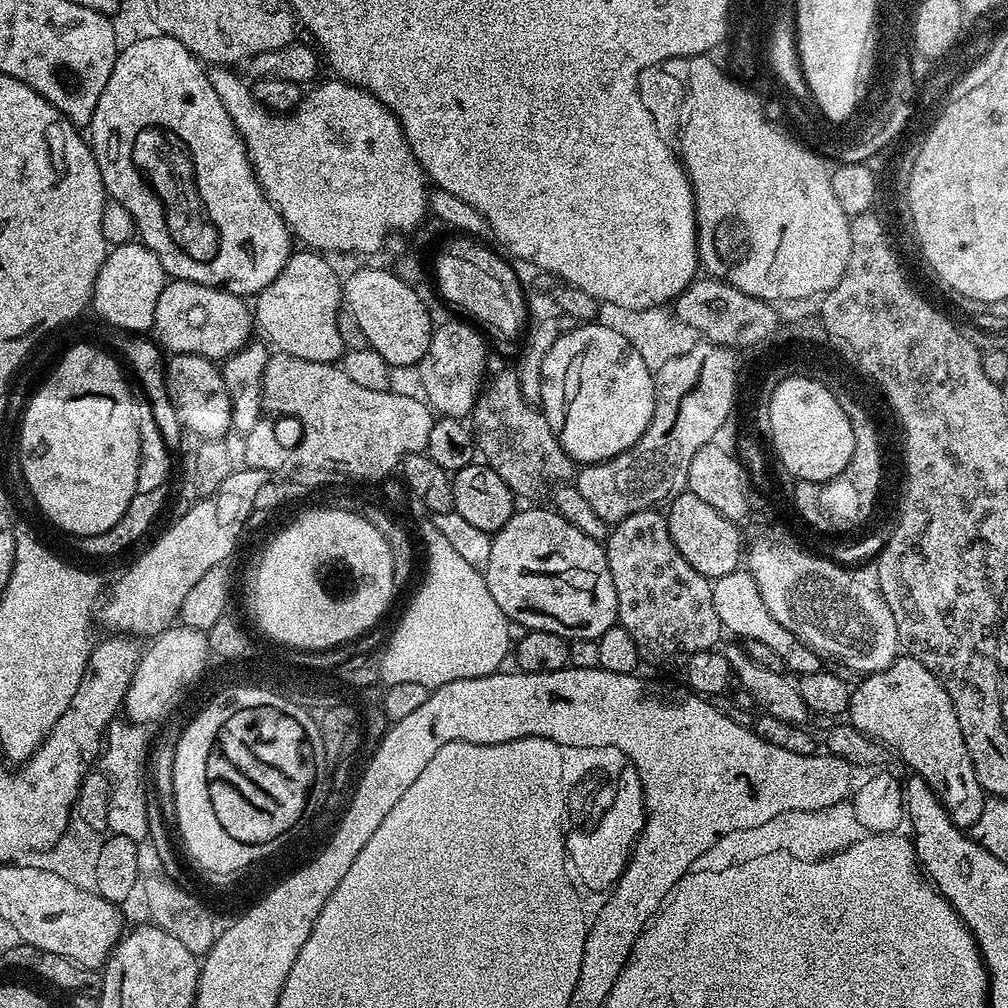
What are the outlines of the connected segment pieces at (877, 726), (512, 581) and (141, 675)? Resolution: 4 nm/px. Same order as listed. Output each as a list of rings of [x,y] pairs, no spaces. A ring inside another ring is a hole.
[[[907,654],[897,655],[888,668],[880,672],[869,672],[861,680],[864,681],[852,688],[847,719],[858,730],[887,746],[895,755],[897,752],[912,767],[911,771],[932,787],[932,792],[940,799],[950,819],[959,828],[971,830],[982,814],[986,793],[978,782],[978,774],[974,774],[974,762],[970,758],[970,750],[966,750],[962,726],[958,726],[958,714],[954,714],[950,694],[946,694],[942,682],[938,682],[938,678],[934,678],[934,674],[930,674],[922,662]]]
[[[551,507],[548,508],[528,508],[525,512],[520,512],[520,510],[513,511],[512,517],[506,522],[506,526],[502,526],[492,536],[490,562],[487,568],[483,569],[484,580],[488,584],[488,589],[494,598],[494,602],[498,602],[498,606],[504,611],[504,615],[507,616],[509,620],[520,622],[533,632],[558,634],[567,641],[577,640],[578,638],[599,640],[602,634],[606,634],[606,630],[617,627],[617,616],[619,614],[618,594],[615,590],[614,578],[610,574],[608,554],[605,545],[601,543],[601,541],[582,534],[582,530],[578,530],[578,526],[571,524],[565,516],[561,516],[559,512],[553,510]]]
[[[169,626],[149,643],[152,644],[149,648],[141,651],[122,709],[123,715],[128,715],[125,717],[131,723],[148,726],[151,720],[173,711],[174,705],[181,699],[178,689],[185,681],[191,680],[204,663],[204,635],[193,628]]]

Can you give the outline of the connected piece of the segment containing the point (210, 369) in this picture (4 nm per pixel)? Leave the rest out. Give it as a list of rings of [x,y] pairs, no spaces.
[[[194,354],[173,355],[167,361],[164,374],[168,393],[174,402],[180,424],[201,441],[227,437],[232,428],[232,403],[226,390],[224,373],[213,361]]]

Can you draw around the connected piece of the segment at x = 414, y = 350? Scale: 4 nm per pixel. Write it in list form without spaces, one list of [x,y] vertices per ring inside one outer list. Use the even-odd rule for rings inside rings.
[[[360,268],[349,280],[343,281],[342,300],[347,311],[352,312],[354,318],[358,318],[362,330],[366,333],[368,347],[377,351],[389,366],[419,365],[420,359],[424,357],[430,346],[433,325],[431,318],[428,317],[425,301],[415,291],[417,289],[413,285],[400,280],[395,271],[388,269],[387,272],[384,268]]]

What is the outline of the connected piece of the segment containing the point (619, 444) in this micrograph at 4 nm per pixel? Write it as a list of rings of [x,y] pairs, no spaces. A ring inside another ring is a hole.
[[[597,322],[581,323],[574,330],[559,333],[546,354],[541,368],[539,407],[570,459],[580,466],[601,464],[622,454],[642,438],[652,422],[655,392],[654,372],[647,368],[638,350],[622,334]]]

